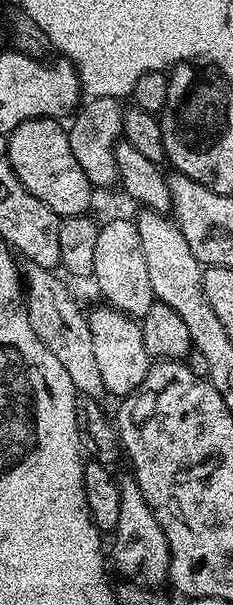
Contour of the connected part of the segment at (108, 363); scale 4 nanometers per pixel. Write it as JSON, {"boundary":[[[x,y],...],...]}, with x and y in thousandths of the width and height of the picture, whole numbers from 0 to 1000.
{"boundary":[[[425,502],[408,514],[386,514],[373,534],[382,549],[399,549],[399,588],[416,595],[416,610],[433,613],[442,643],[464,653],[498,651],[498,660],[524,661],[614,633],[631,610],[657,603],[622,575],[614,540],[584,527],[455,502]]]}

